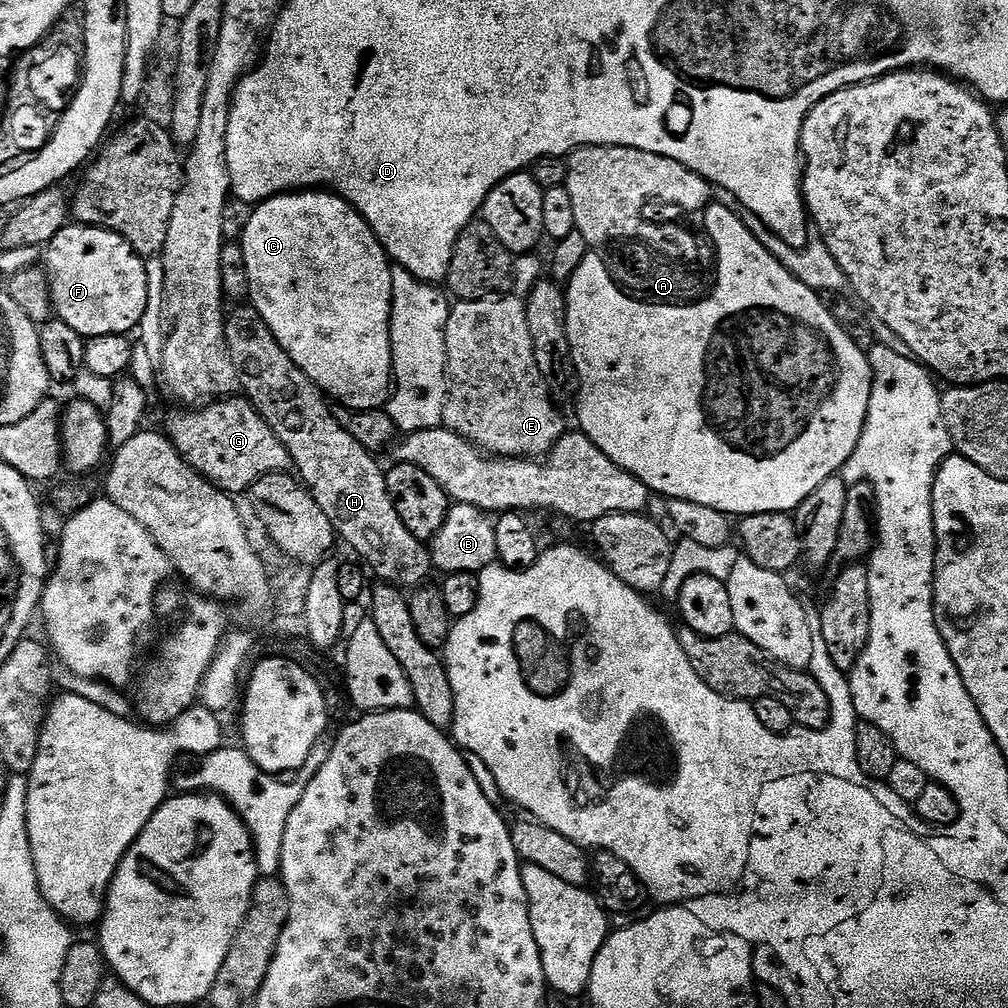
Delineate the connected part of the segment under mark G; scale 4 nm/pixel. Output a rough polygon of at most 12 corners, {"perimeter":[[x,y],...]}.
{"perimeter":[[244,398],[168,416],[166,435],[216,488],[288,472],[286,446]]}

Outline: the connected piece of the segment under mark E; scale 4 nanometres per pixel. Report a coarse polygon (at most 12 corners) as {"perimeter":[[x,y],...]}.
{"perimeter":[[516,294],[451,305],[443,427],[497,458],[566,431]]}

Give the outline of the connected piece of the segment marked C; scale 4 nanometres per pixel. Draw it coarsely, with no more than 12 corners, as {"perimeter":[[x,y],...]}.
{"perimeter":[[341,196],[244,224],[251,307],[325,397],[393,390],[394,267]]}

